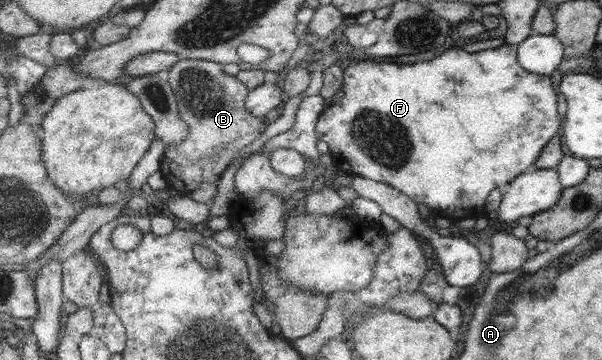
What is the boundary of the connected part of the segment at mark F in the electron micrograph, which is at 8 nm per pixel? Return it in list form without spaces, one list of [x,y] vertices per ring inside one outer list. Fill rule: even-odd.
[[[457,43],[439,56],[433,57],[426,63],[416,62],[416,65],[400,65],[396,63],[379,63],[374,65],[367,58],[361,58],[355,65],[345,70],[345,95],[337,103],[325,109],[317,123],[317,136],[320,141],[327,143],[334,165],[348,174],[356,174],[378,183],[388,183],[409,195],[416,203],[423,203],[432,209],[433,213],[451,220],[478,219],[486,211],[488,197],[494,189],[503,190],[517,175],[524,172],[526,167],[538,159],[546,142],[558,131],[560,119],[556,115],[556,93],[550,85],[549,76],[526,72],[517,59],[517,46],[502,45],[499,48],[480,50],[479,52],[464,51]]]

